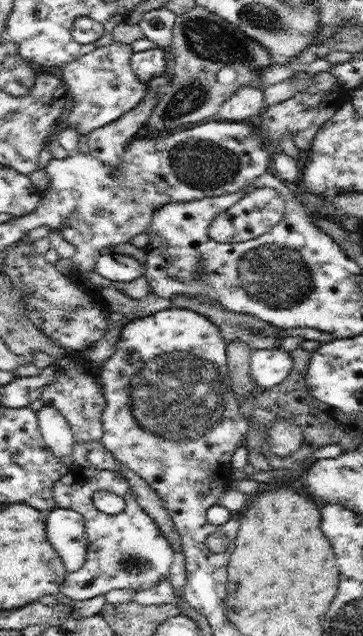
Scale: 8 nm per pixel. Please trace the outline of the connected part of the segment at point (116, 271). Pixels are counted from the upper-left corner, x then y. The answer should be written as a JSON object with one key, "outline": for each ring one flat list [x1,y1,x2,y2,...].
{"outline":[[112,252,98,257,94,271,113,281,130,282,143,276,145,266,134,256]]}

